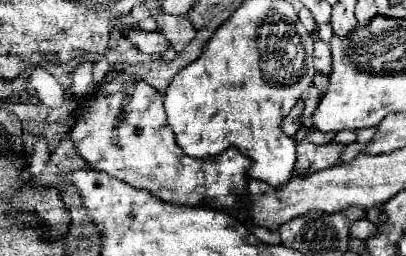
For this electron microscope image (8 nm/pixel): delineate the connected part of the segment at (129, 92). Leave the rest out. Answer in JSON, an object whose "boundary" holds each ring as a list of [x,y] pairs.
{"boundary":[[[83,62],[71,74],[73,98],[77,100],[77,116],[73,118],[71,138],[77,152],[87,164],[99,172],[107,172],[133,188],[149,190],[163,202],[177,206],[197,206],[209,202],[211,206],[225,206],[235,214],[235,200],[245,194],[247,166],[251,160],[237,148],[229,148],[215,158],[191,158],[177,146],[173,130],[167,124],[163,100],[147,82],[137,80],[135,88],[123,88],[129,78],[115,74],[93,90],[93,64]]]}

